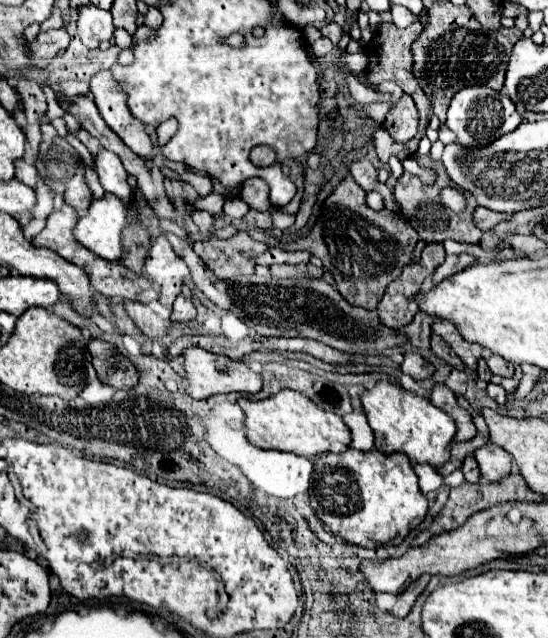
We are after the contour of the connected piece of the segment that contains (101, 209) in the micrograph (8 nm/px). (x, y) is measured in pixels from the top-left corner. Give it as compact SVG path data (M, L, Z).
M106 192L94 200L88 214L78 220L72 234L74 238L94 254L116 262L122 256L120 232L126 226L126 208L120 198Z

